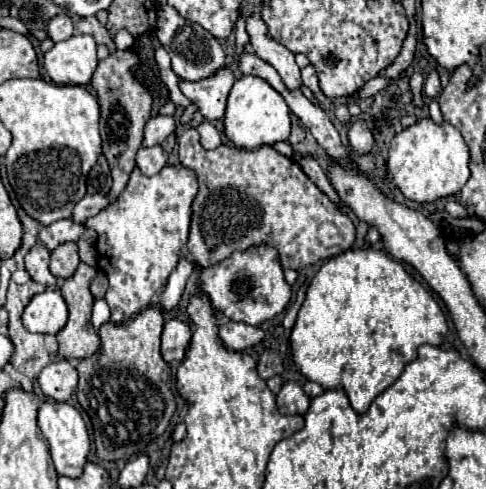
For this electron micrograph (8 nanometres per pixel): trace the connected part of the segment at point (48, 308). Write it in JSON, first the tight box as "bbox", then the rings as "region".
{"bbox":[21,288,67,334],"region":[[[47,288],[25,306],[21,322],[29,332],[57,334],[67,322],[67,304],[59,292]]]}

